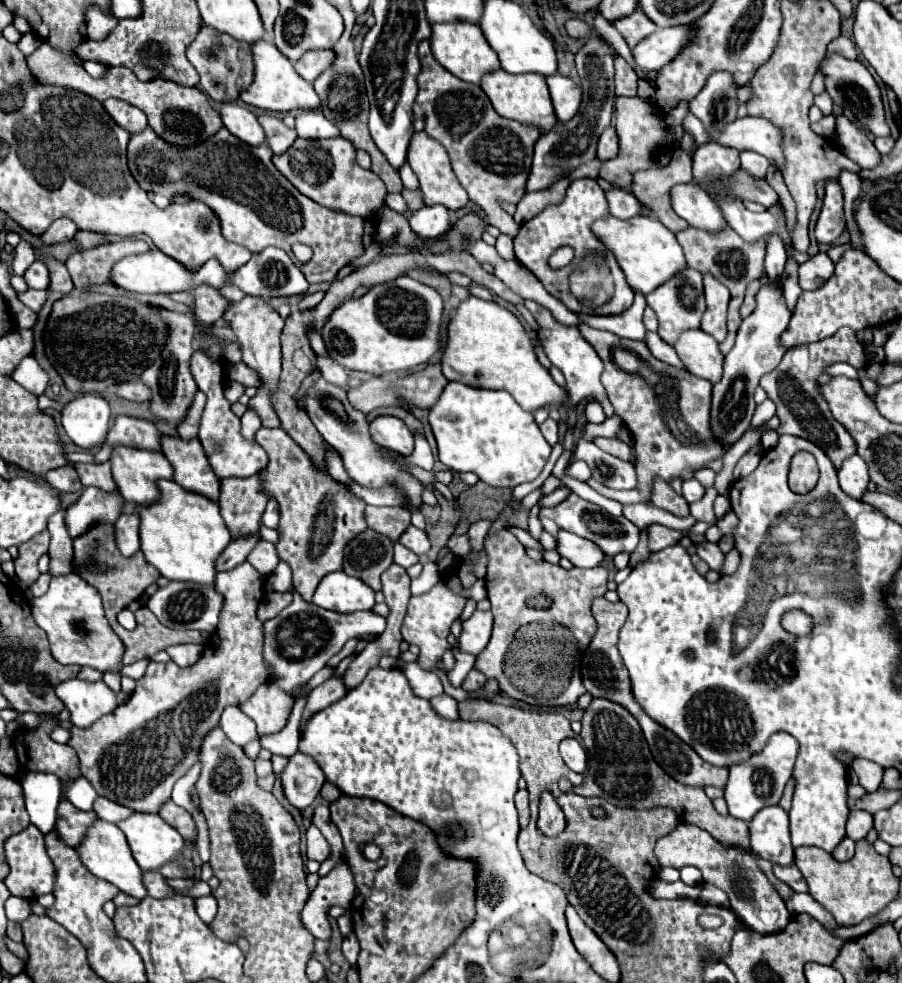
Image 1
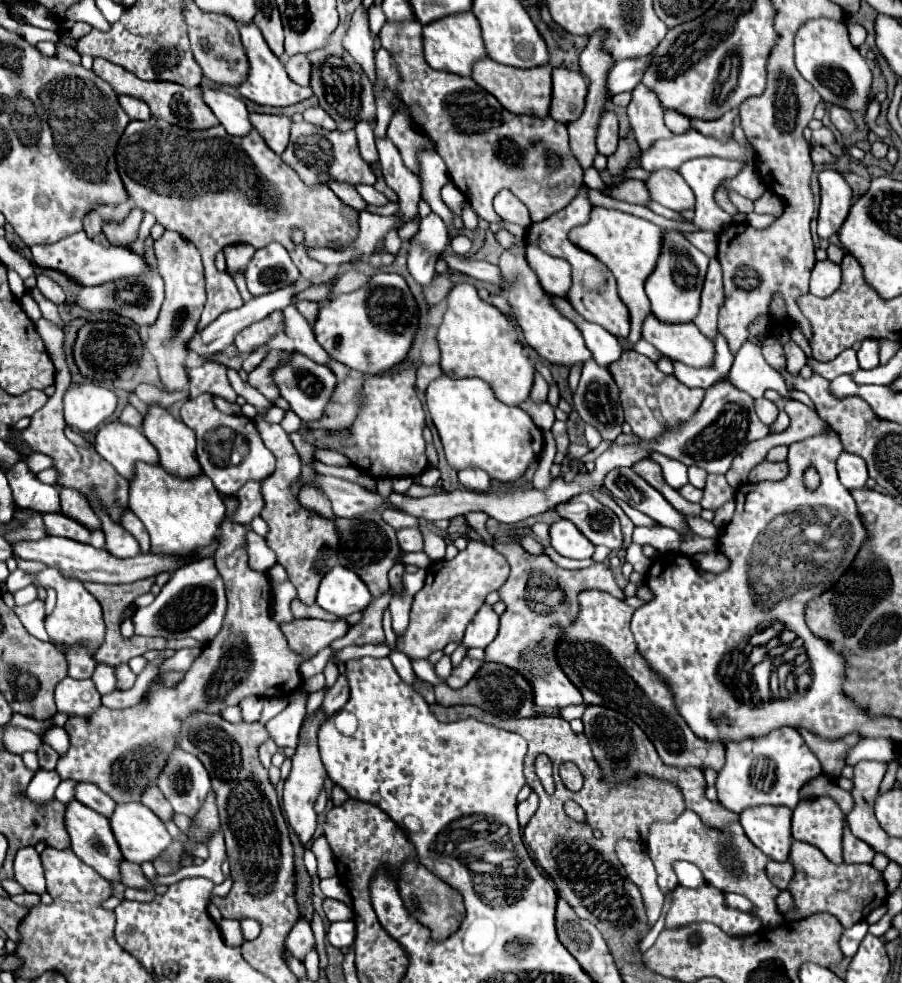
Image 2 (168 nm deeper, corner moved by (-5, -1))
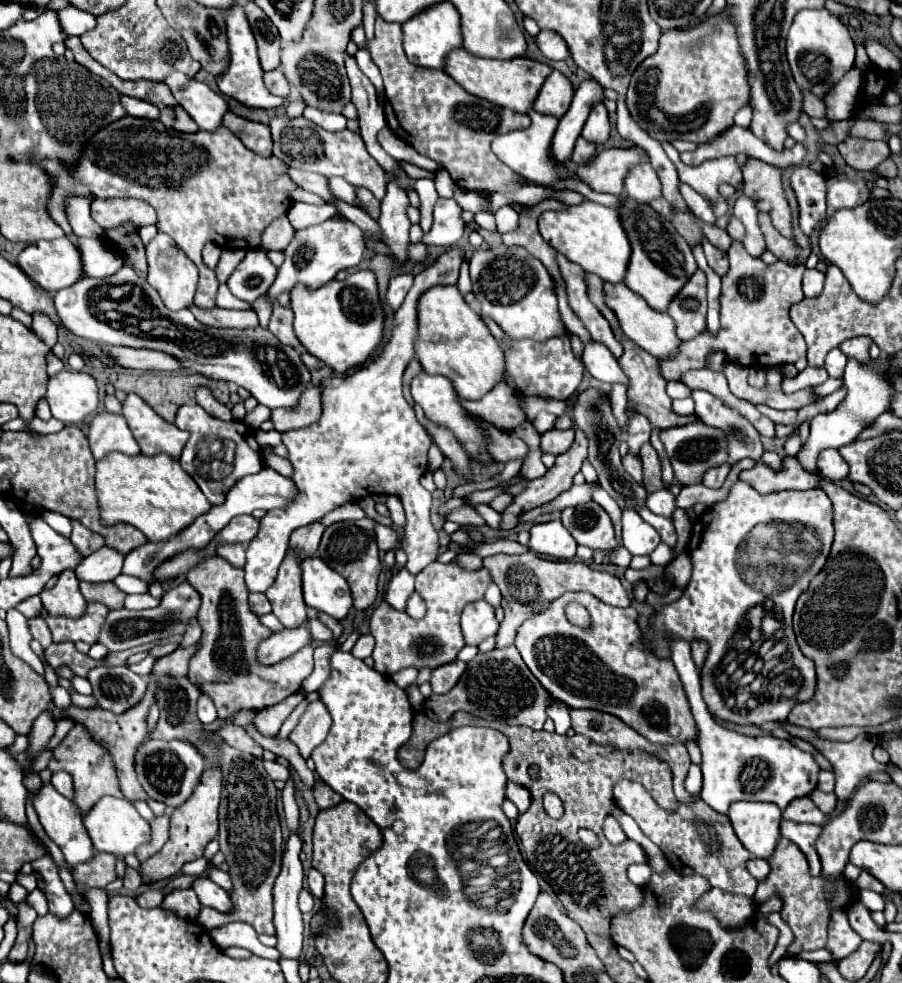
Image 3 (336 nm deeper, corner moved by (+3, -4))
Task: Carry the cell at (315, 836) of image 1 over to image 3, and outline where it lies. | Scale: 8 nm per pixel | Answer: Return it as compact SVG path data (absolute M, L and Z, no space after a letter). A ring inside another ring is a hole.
M311 869L309 873L307 873L307 883L309 883L309 889L311 889L311 893L315 895L315 897L323 897L323 885L325 885L325 879L323 879L323 875L317 871L317 869Z

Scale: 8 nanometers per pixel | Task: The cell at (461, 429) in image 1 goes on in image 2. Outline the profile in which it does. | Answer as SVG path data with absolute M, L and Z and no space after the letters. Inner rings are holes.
M439 376L427 388L427 408L441 436L447 462L455 468L483 468L491 478L513 482L537 462L543 448L543 432L527 412L495 398L491 388L477 378Z

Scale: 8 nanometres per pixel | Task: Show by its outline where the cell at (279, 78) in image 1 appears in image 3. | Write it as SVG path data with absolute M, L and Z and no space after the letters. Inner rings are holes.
M233 7L231 11L225 13L225 21L227 21L227 35L229 35L229 51L231 51L231 63L229 69L225 71L225 75L219 79L219 89L223 95L229 95L233 99L237 99L239 103L247 105L247 107L281 107L287 103L285 97L277 97L271 95L263 83L263 69L259 63L257 43L253 37L253 31L247 23L247 17L243 15L243 7Z

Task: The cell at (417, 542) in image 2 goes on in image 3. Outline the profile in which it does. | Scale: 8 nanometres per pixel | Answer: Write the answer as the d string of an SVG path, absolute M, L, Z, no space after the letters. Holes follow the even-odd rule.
M379 525L375 529L377 529L375 533L377 533L379 549L383 549L383 551L395 551L395 549L401 547L401 541L399 541L397 531L393 531L391 527L383 527L383 525Z

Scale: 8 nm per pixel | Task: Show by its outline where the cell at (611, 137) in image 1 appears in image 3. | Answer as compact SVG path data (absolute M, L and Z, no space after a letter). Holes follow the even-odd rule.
M599 103L591 109L581 137L593 145L603 145L609 139L609 131L611 131L611 127L609 127L609 119L607 119L607 109L603 103Z

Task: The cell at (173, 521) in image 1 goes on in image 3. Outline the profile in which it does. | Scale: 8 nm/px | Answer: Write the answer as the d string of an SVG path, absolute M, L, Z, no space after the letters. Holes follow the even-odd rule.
M111 453L103 463L97 463L95 479L103 523L113 525L123 521L135 525L151 543L169 541L211 509L211 503L199 491L199 485L181 469L179 461L163 453L153 457Z

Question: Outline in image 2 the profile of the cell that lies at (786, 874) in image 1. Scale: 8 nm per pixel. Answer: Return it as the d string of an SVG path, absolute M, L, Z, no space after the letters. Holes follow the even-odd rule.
M769 860L767 862L767 868L765 868L769 880L779 888L779 890L785 890L793 878L793 866L791 862L775 862L775 860Z

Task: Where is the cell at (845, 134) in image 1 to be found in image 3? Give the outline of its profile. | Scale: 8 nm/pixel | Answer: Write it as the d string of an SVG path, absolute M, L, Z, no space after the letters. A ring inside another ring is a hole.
M805 91L805 103L803 103L803 111L813 117L813 119L827 119L827 107L825 107L825 101L811 95L809 91Z

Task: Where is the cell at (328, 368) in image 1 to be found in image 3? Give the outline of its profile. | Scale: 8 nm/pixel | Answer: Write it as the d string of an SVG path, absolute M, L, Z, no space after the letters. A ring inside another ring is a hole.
M279 303L273 307L273 315L269 321L269 331L283 343L289 347L301 347L295 331L293 331L293 311L287 307L281 307Z

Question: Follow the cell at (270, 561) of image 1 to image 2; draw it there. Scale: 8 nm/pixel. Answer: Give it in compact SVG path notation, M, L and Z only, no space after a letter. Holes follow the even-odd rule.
M253 530L247 532L247 556L249 556L249 566L253 570L267 572L269 568L273 568L277 564L275 552L267 546L265 538L257 536Z

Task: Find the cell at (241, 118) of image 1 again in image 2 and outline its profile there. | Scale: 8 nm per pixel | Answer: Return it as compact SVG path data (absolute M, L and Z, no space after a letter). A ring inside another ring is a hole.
M203 86L201 92L203 92L203 102L217 116L219 124L227 130L227 134L245 136L253 130L249 122L249 112L241 98L213 86Z

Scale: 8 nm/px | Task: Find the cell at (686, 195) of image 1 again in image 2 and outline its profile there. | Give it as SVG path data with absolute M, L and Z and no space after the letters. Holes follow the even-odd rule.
M669 168L655 170L649 174L645 184L647 184L651 200L655 200L675 212L695 208L693 190L687 186L687 182L683 180L683 176L677 170L669 170Z

